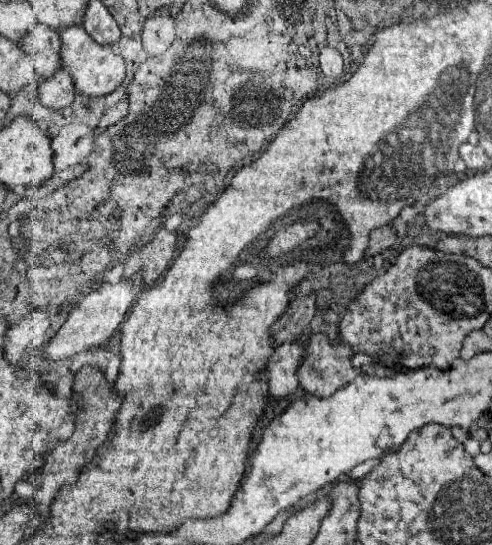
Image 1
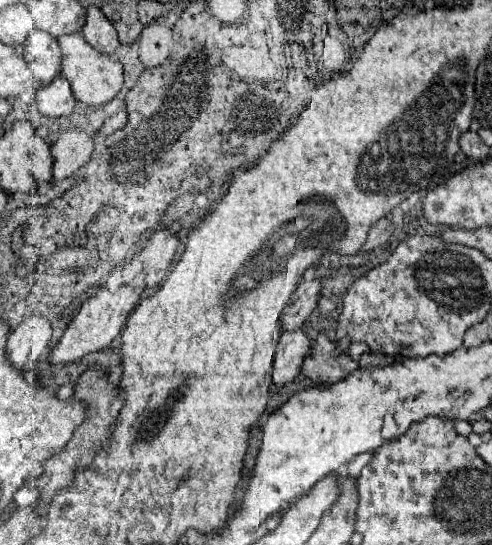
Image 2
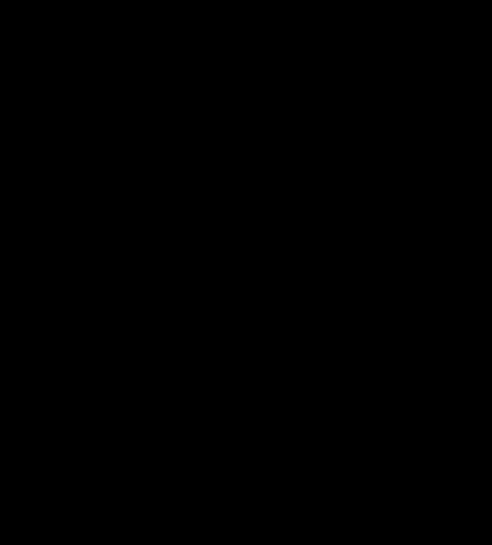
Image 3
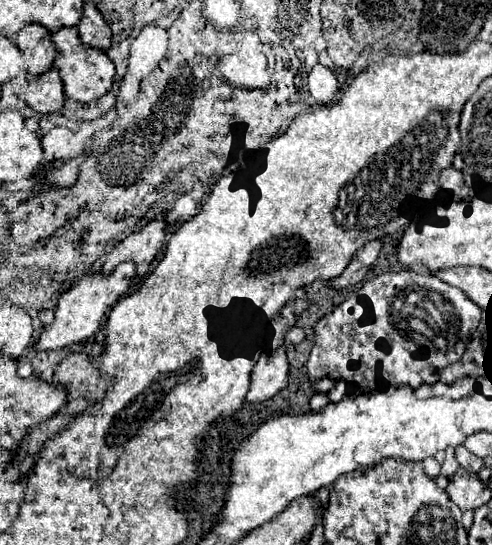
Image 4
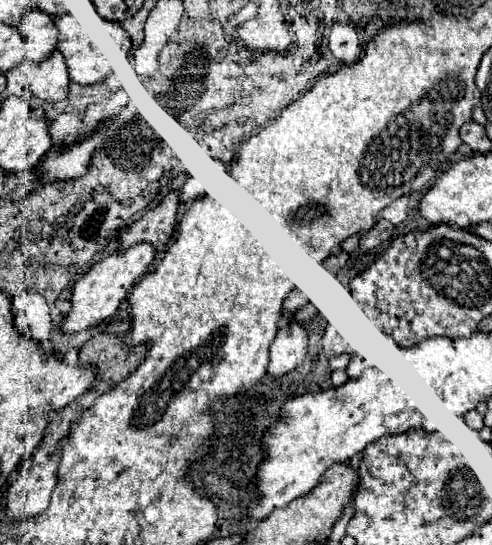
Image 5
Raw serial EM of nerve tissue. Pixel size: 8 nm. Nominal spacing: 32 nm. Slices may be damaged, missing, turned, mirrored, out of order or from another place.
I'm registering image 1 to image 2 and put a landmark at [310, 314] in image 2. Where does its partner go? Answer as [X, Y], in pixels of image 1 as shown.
[309, 323]

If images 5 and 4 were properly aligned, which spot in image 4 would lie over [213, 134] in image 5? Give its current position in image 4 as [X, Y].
[188, 167]

